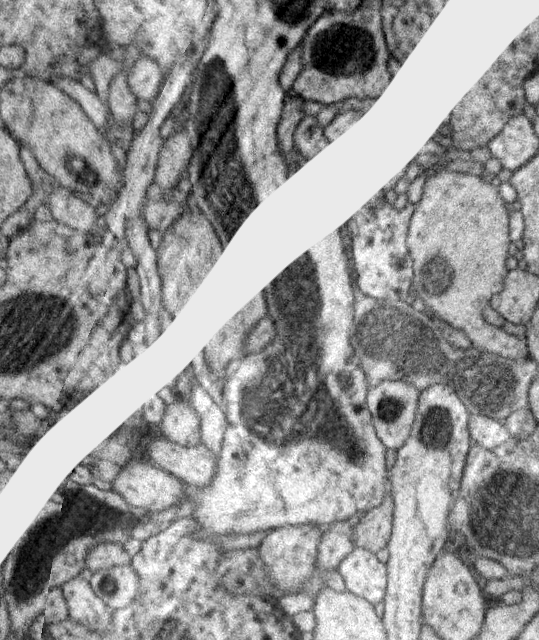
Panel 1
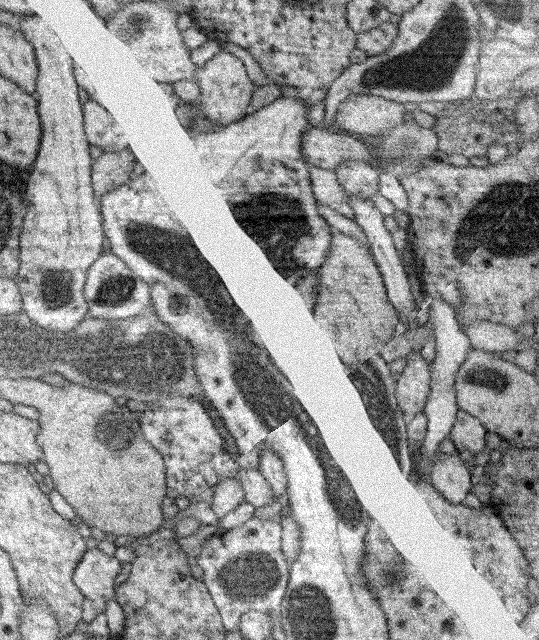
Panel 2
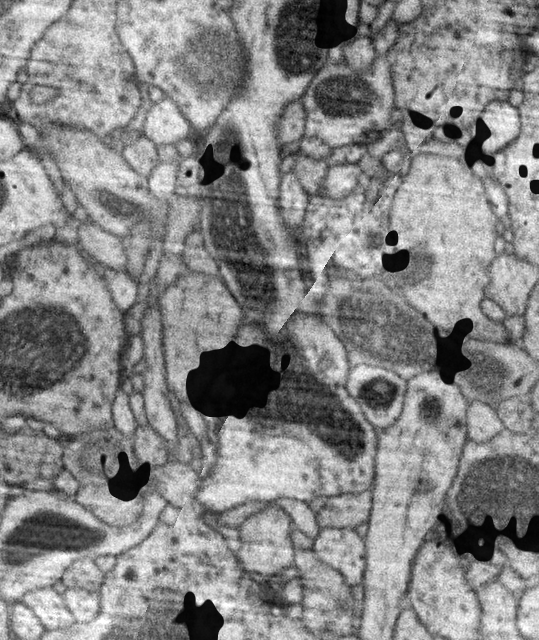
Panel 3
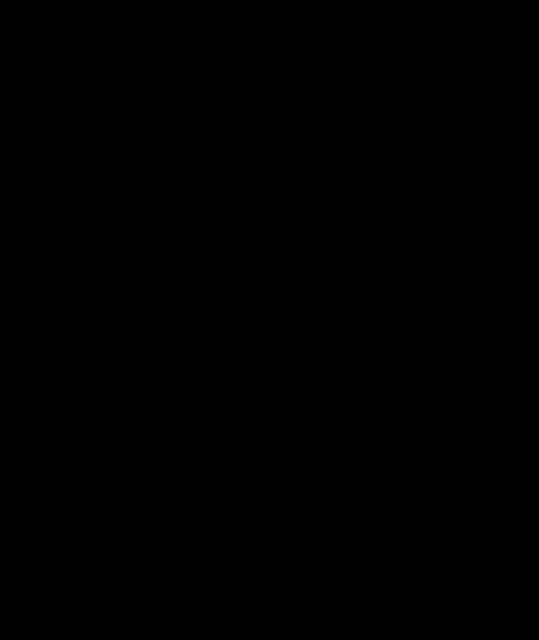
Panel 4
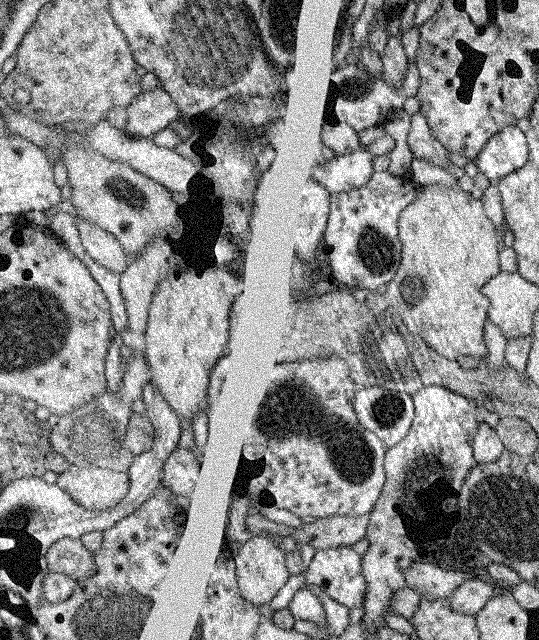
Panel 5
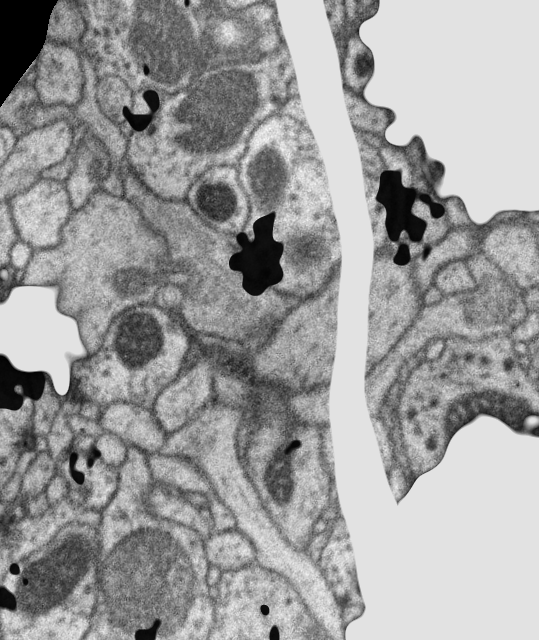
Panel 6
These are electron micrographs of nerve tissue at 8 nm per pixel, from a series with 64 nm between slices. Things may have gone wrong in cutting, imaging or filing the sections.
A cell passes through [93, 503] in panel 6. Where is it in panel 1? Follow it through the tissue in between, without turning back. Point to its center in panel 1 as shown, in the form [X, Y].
[347, 56]

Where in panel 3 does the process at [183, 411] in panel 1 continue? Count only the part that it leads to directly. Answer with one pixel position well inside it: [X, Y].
[151, 449]

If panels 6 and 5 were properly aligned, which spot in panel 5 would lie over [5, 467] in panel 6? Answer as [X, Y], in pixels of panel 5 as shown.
[428, 65]

